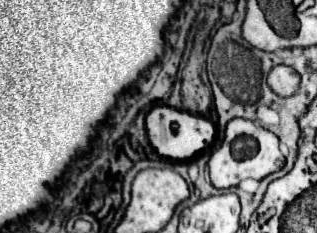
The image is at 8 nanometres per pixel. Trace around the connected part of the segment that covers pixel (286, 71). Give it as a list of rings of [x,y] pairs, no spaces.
[[[274,66],[268,74],[268,86],[278,94],[278,96],[292,96],[298,90],[300,76],[294,68],[290,66]]]

